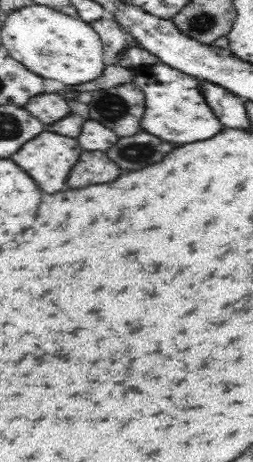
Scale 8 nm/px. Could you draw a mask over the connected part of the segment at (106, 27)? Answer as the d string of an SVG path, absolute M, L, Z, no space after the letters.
M103 17L99 21L92 23L93 29L99 34L105 49L105 65L118 62L118 57L127 47L131 47L133 36L115 22L111 17Z

